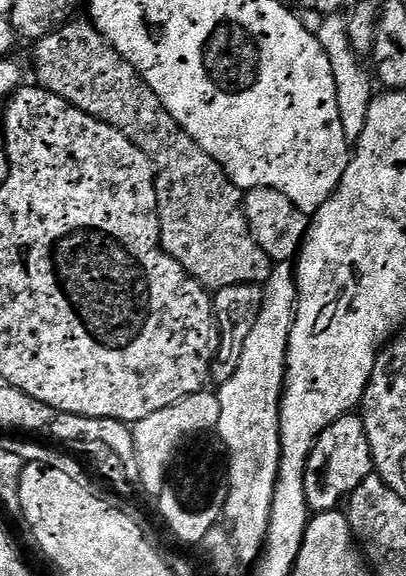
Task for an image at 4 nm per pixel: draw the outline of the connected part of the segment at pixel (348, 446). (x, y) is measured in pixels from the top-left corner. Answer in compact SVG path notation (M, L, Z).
M347 414L336 422L332 422L332 426L325 428L320 435L318 441L314 443L314 448L310 452L310 461L306 464L306 502L307 505L315 513L329 512L337 509L338 504L347 499L350 493L356 490L356 486L360 486L360 482L364 482L364 478L368 478L375 471L374 455L370 449L368 442L368 434L366 427L362 421L361 415Z

